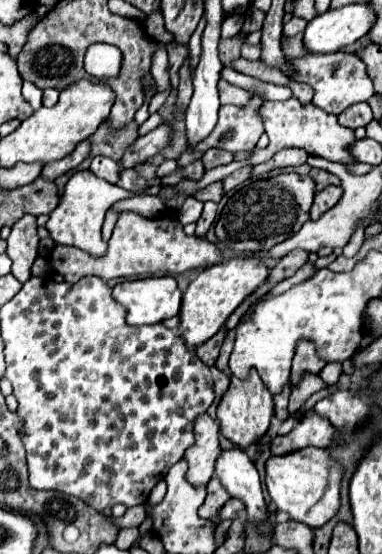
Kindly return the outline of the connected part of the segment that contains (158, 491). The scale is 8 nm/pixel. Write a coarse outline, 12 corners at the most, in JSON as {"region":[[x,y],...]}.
{"region":[[161,479],[152,489],[148,503],[155,505],[162,501],[167,484]]}

